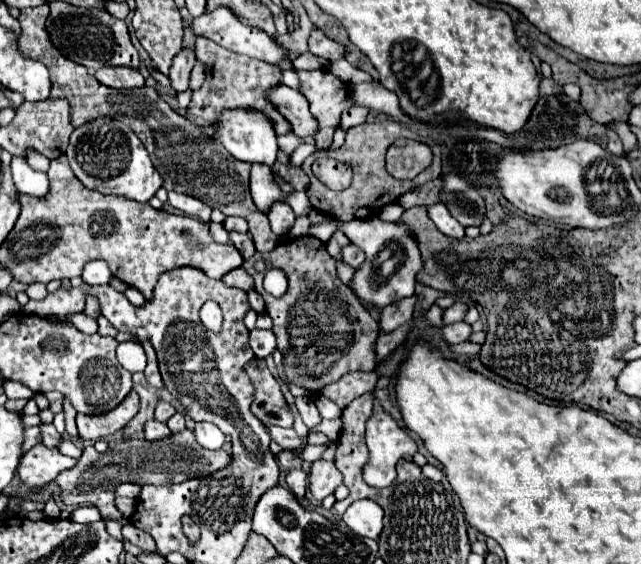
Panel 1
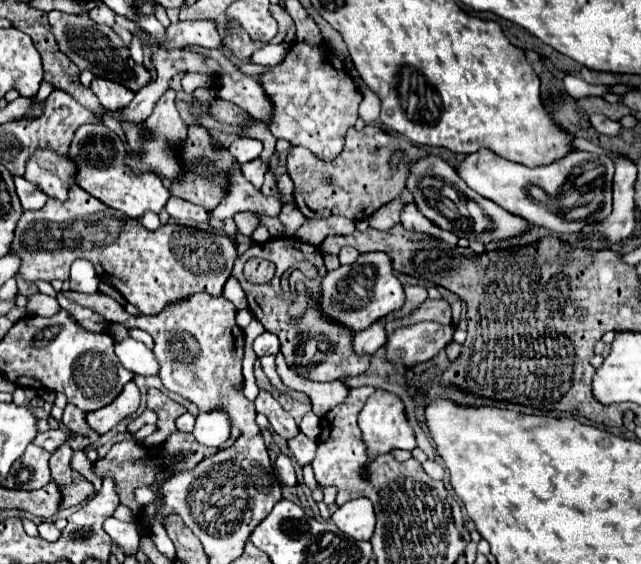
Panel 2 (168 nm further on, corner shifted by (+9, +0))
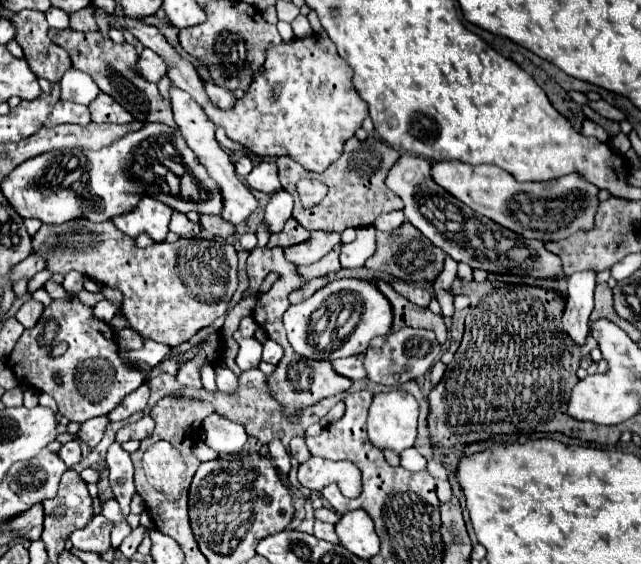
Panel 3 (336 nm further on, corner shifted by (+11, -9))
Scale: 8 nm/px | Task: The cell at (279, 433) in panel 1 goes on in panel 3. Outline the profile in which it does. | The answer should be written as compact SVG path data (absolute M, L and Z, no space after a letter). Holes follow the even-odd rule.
M312 456L298 466L298 480L310 490L322 490L328 484L338 484L340 492L348 498L360 494L360 470L352 462L334 462Z

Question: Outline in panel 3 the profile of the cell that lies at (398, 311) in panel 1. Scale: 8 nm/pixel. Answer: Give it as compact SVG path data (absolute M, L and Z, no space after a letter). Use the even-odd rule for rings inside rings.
M364 354L352 356L352 358L338 358L334 364L334 370L350 380L360 380L366 378L364 374Z

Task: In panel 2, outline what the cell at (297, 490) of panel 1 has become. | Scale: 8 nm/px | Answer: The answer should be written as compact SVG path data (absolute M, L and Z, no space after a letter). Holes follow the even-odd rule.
M280 453L278 459L276 459L276 469L278 469L278 475L282 479L284 485L296 485L296 475L294 475L294 465L290 461L288 455Z

